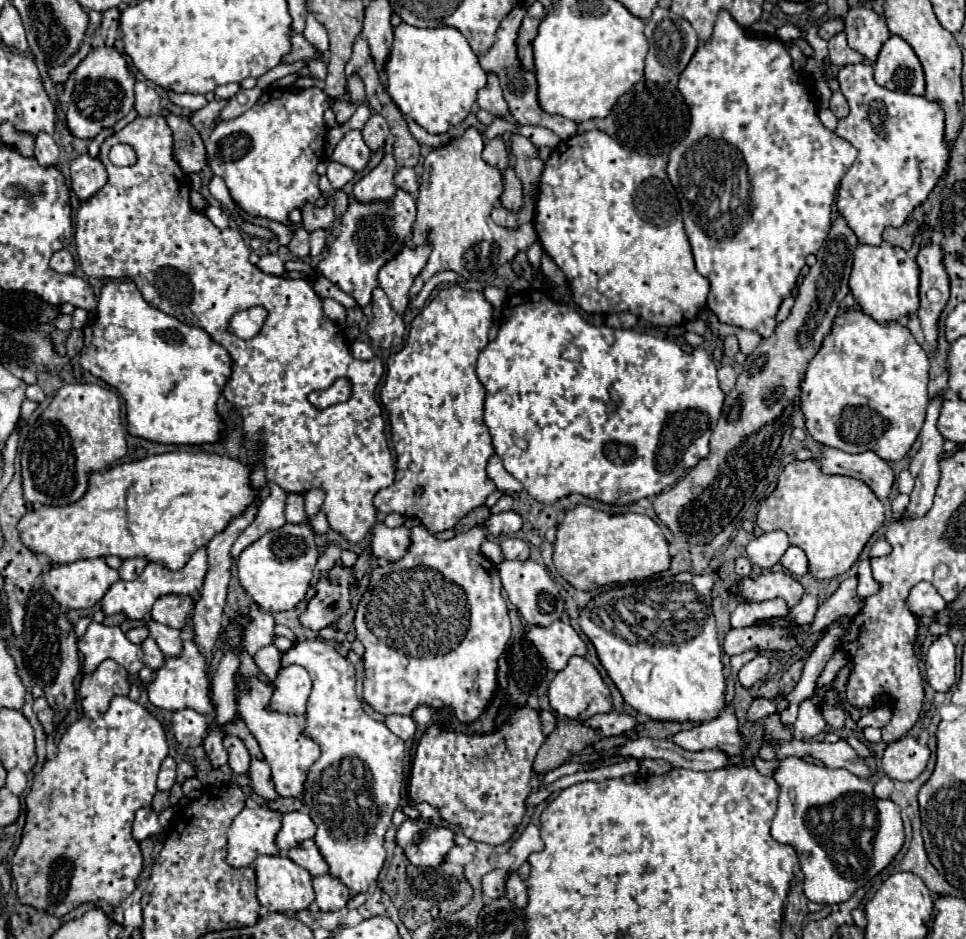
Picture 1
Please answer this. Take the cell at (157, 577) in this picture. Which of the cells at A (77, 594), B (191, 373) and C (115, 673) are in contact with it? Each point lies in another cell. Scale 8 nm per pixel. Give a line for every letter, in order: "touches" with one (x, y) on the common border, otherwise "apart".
A: touches (107, 589)
B: apart
C: apart

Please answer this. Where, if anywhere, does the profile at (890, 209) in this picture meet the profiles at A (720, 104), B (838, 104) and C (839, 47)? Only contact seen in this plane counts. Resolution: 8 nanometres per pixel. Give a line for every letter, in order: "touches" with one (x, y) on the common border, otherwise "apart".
A: touches (850, 165)
B: touches (847, 103)
C: touches (852, 63)

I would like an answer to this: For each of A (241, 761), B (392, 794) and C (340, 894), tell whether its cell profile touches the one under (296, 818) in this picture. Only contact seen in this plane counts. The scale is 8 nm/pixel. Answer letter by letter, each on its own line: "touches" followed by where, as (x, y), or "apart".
A: apart
B: touches (313, 822)
C: apart

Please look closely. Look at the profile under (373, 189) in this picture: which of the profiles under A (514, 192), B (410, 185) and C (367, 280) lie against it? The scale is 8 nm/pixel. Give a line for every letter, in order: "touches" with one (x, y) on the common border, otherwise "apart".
A: apart
B: touches (393, 180)
C: touches (376, 201)

